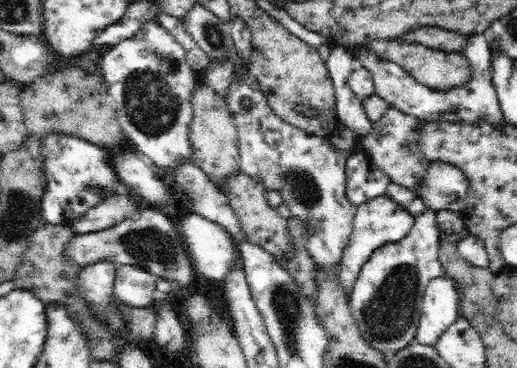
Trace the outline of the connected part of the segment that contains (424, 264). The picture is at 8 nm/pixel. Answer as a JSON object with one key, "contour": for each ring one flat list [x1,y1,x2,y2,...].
{"contour":[[450,209,433,210,415,215,407,237,377,248,361,268,357,285,349,295,356,325,367,343,377,351,400,351,413,339,420,324,420,313,426,286,434,277,447,276,441,265,440,229,447,235,465,230,461,213]]}

